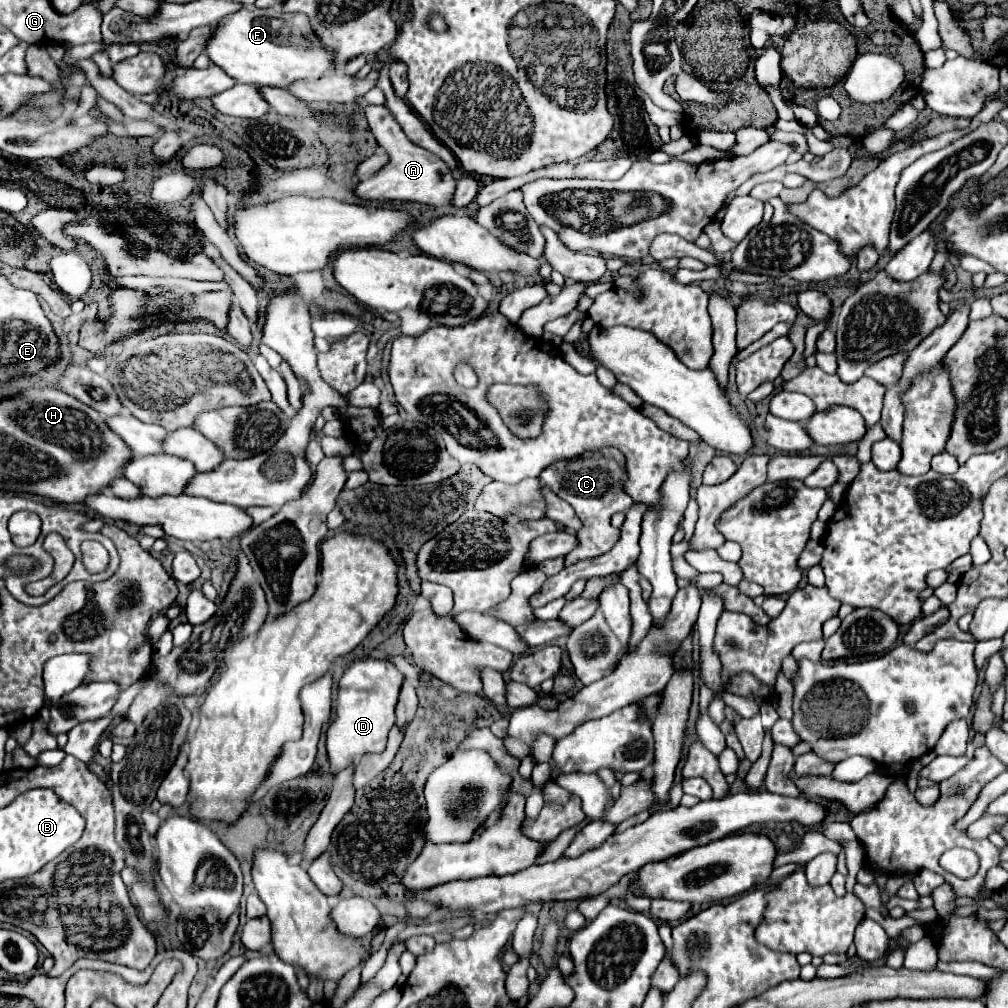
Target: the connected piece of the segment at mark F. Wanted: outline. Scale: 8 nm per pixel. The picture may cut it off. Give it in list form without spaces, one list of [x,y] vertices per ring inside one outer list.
[[[267,8],[267,10],[239,10],[231,14],[225,22],[221,22],[207,44],[207,56],[213,64],[221,66],[231,78],[243,84],[257,84],[257,86],[279,86],[289,88],[297,80],[317,80],[335,68],[335,52],[323,48],[319,36],[315,36],[307,16],[303,14],[285,14],[281,8]]]

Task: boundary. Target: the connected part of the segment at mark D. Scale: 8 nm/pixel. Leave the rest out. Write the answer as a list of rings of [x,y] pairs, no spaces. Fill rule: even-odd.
[[[375,658],[355,660],[345,670],[339,680],[337,718],[327,730],[327,754],[333,774],[337,774],[339,768],[357,764],[363,754],[383,752],[387,734],[395,724],[395,704],[401,690],[401,680],[401,674],[391,662]]]

